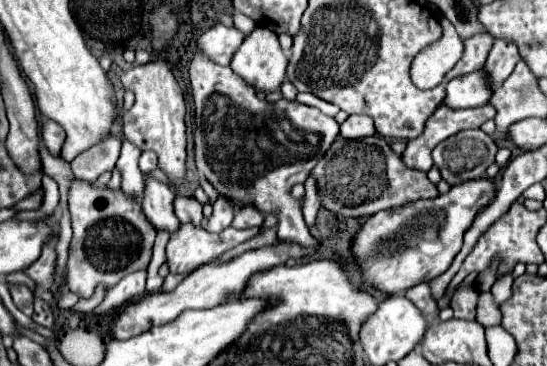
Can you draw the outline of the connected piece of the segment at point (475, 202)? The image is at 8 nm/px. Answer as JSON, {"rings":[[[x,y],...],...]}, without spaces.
{"rings":[[[475,179],[453,185],[445,195],[435,199],[411,201],[399,209],[371,215],[351,241],[351,253],[359,265],[363,283],[385,295],[399,295],[445,273],[461,251],[463,233],[471,227],[477,211],[493,201],[493,195],[493,181]]]}

